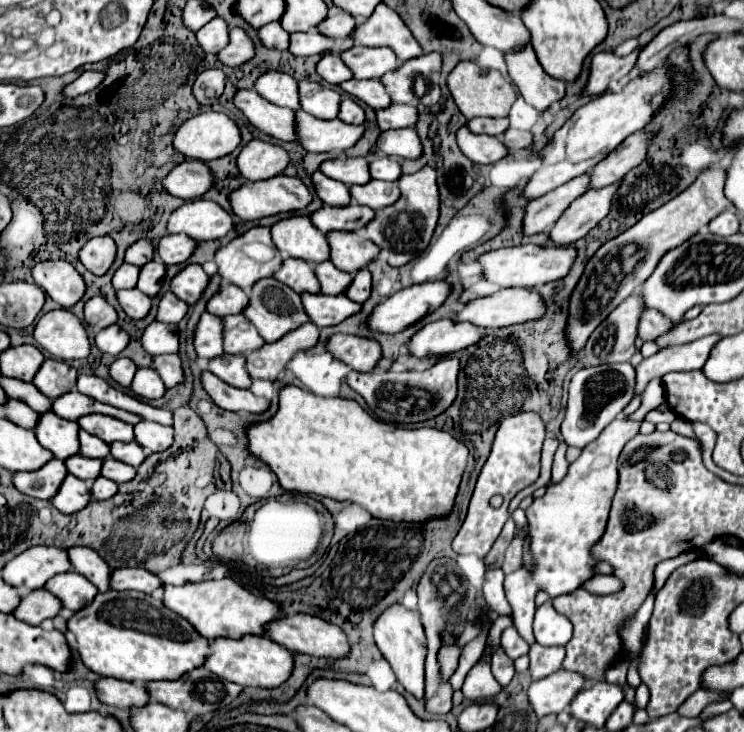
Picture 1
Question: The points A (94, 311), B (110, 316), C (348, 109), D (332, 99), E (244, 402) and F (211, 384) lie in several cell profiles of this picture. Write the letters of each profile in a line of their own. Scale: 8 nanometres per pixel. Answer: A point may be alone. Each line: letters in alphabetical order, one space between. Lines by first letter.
A B
C
D
E F

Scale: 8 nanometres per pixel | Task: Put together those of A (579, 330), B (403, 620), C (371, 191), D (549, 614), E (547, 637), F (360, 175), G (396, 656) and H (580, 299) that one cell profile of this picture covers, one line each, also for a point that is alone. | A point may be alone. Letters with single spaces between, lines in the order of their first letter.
A H
B G
C
D E
F

